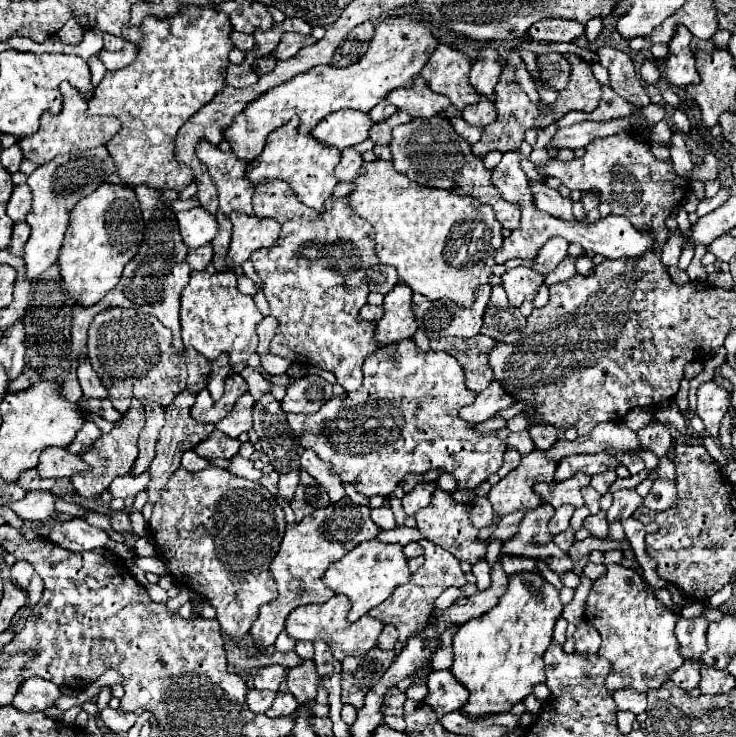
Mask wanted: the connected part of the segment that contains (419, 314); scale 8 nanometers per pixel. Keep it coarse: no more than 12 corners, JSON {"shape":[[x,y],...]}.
{"shape":[[490,285],[476,291],[472,307],[428,301],[414,293],[418,327],[436,337],[478,335]]}

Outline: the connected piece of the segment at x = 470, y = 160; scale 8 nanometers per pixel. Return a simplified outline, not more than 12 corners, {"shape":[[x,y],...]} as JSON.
{"shape":[[448,117],[392,131],[394,169],[426,187],[492,205],[504,229],[520,205]]}

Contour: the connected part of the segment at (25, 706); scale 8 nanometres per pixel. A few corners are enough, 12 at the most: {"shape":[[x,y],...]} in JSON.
{"shape":[[40,677],[26,679],[14,707],[46,711],[60,697],[58,685]]}

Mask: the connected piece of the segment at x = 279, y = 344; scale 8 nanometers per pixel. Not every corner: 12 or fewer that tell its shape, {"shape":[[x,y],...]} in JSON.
{"shape":[[256,185],[282,225],[250,257],[278,331],[270,353],[360,389],[378,349],[372,225]]}

